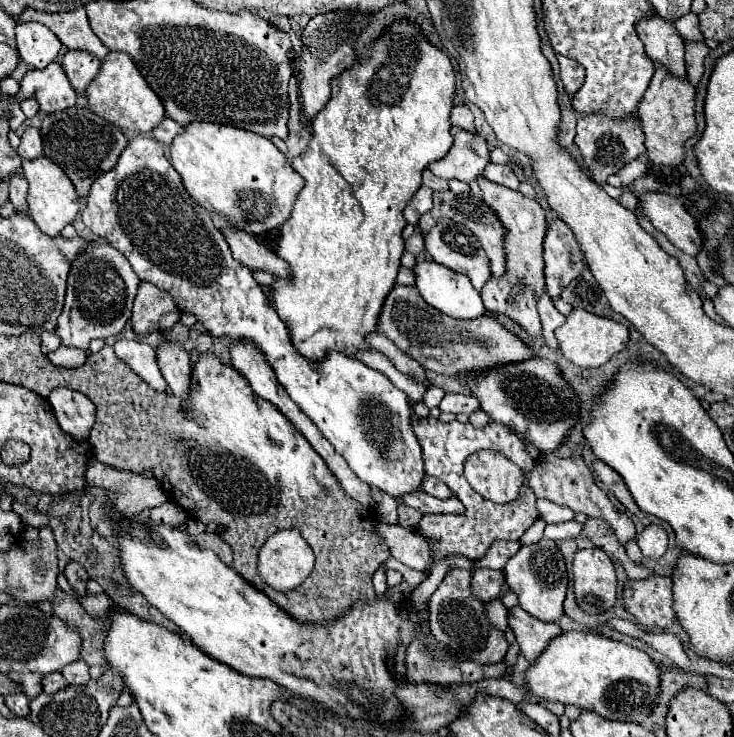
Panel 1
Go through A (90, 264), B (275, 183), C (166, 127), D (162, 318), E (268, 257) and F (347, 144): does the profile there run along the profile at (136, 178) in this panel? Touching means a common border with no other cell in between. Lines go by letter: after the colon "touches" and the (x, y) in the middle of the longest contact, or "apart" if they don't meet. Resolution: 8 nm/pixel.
A: touches (121, 254)
B: touches (185, 187)
C: touches (157, 140)
D: touches (163, 290)
E: touches (231, 252)
F: touches (293, 343)

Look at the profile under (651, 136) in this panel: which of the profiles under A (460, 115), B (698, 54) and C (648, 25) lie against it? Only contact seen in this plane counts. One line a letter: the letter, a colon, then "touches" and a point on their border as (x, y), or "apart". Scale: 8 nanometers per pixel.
A: apart
B: touches (691, 83)
C: touches (669, 71)

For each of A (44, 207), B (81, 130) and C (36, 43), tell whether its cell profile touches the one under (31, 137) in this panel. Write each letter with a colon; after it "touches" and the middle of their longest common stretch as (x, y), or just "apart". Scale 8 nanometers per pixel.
A: touches (32, 158)
B: touches (42, 141)
C: apart

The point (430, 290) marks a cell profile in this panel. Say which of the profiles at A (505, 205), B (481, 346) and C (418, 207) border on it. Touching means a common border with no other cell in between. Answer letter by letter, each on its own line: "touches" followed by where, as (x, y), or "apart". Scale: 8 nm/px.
A: touches (482, 302)
B: touches (443, 312)
C: apart

